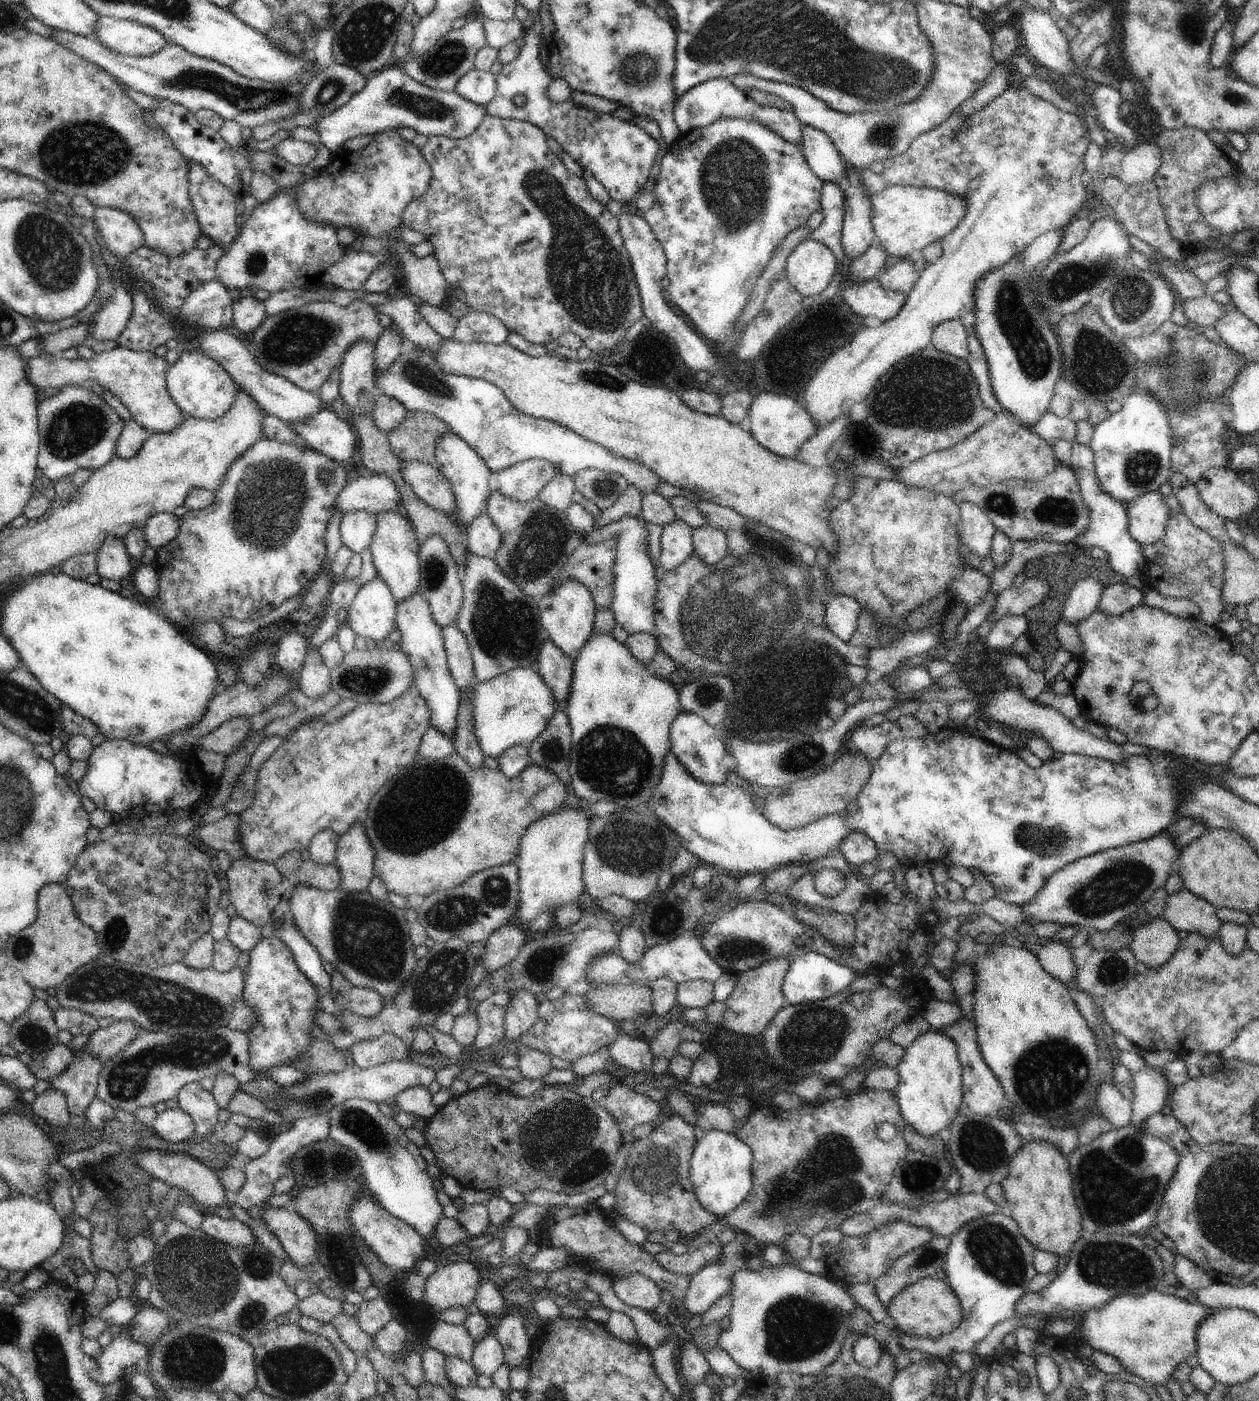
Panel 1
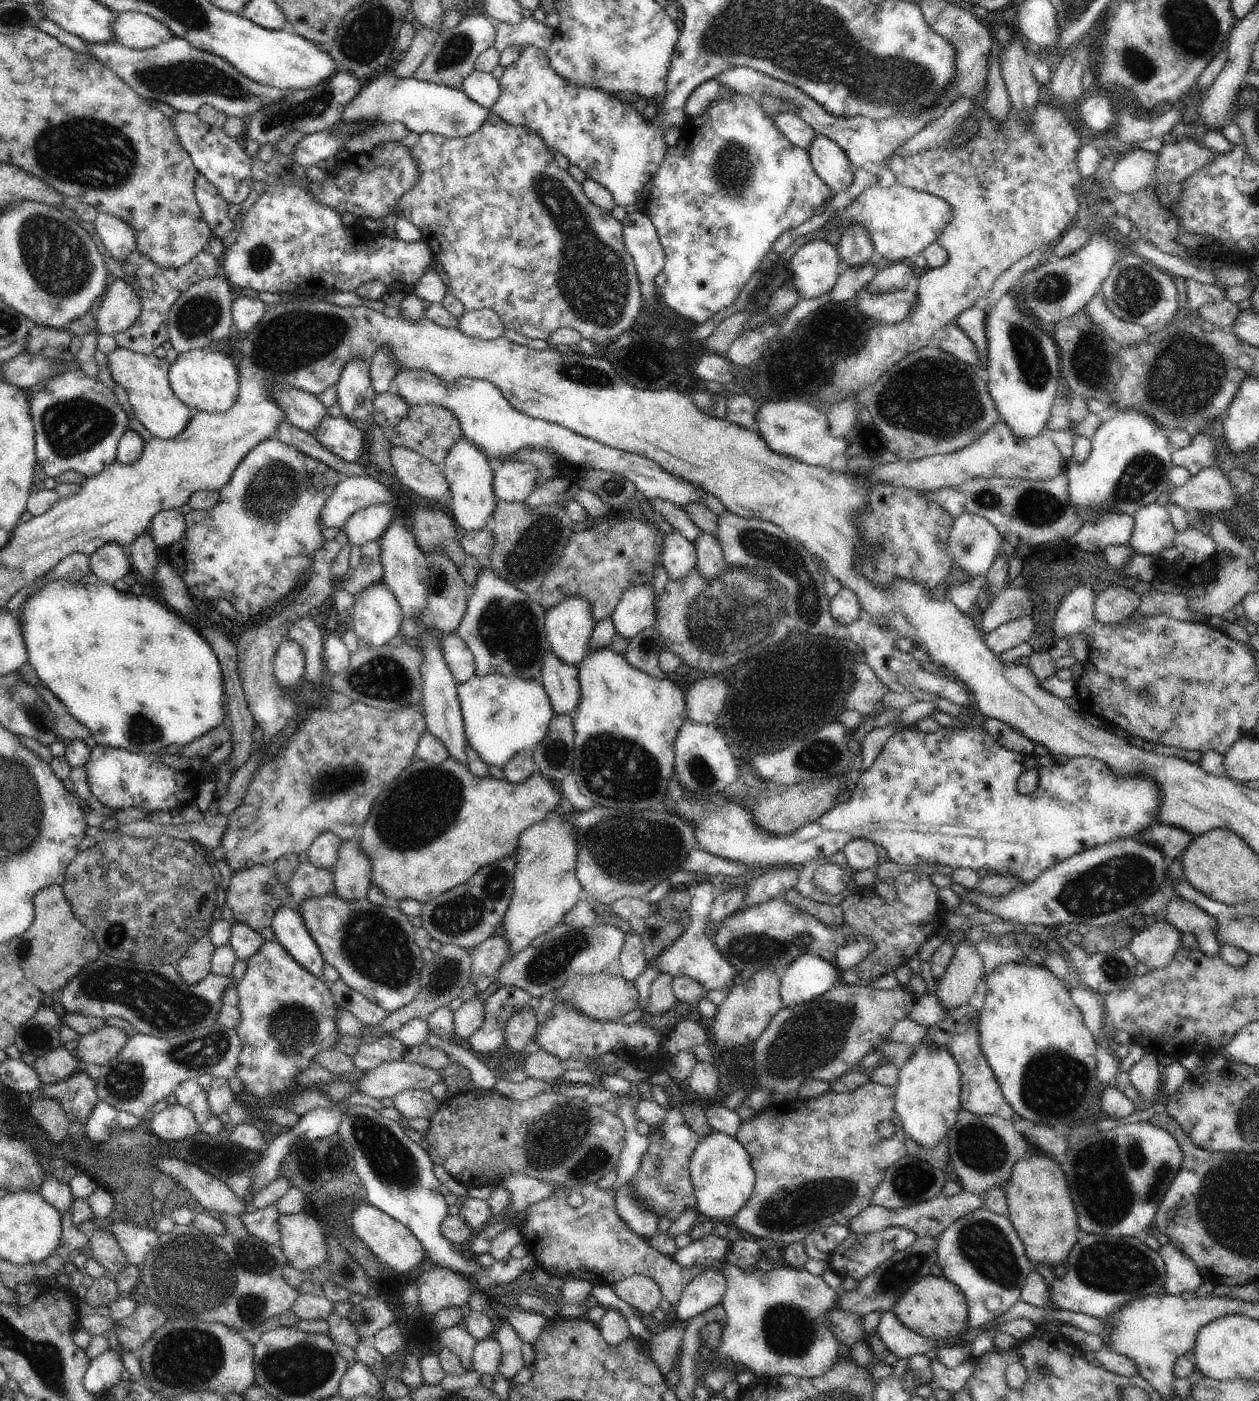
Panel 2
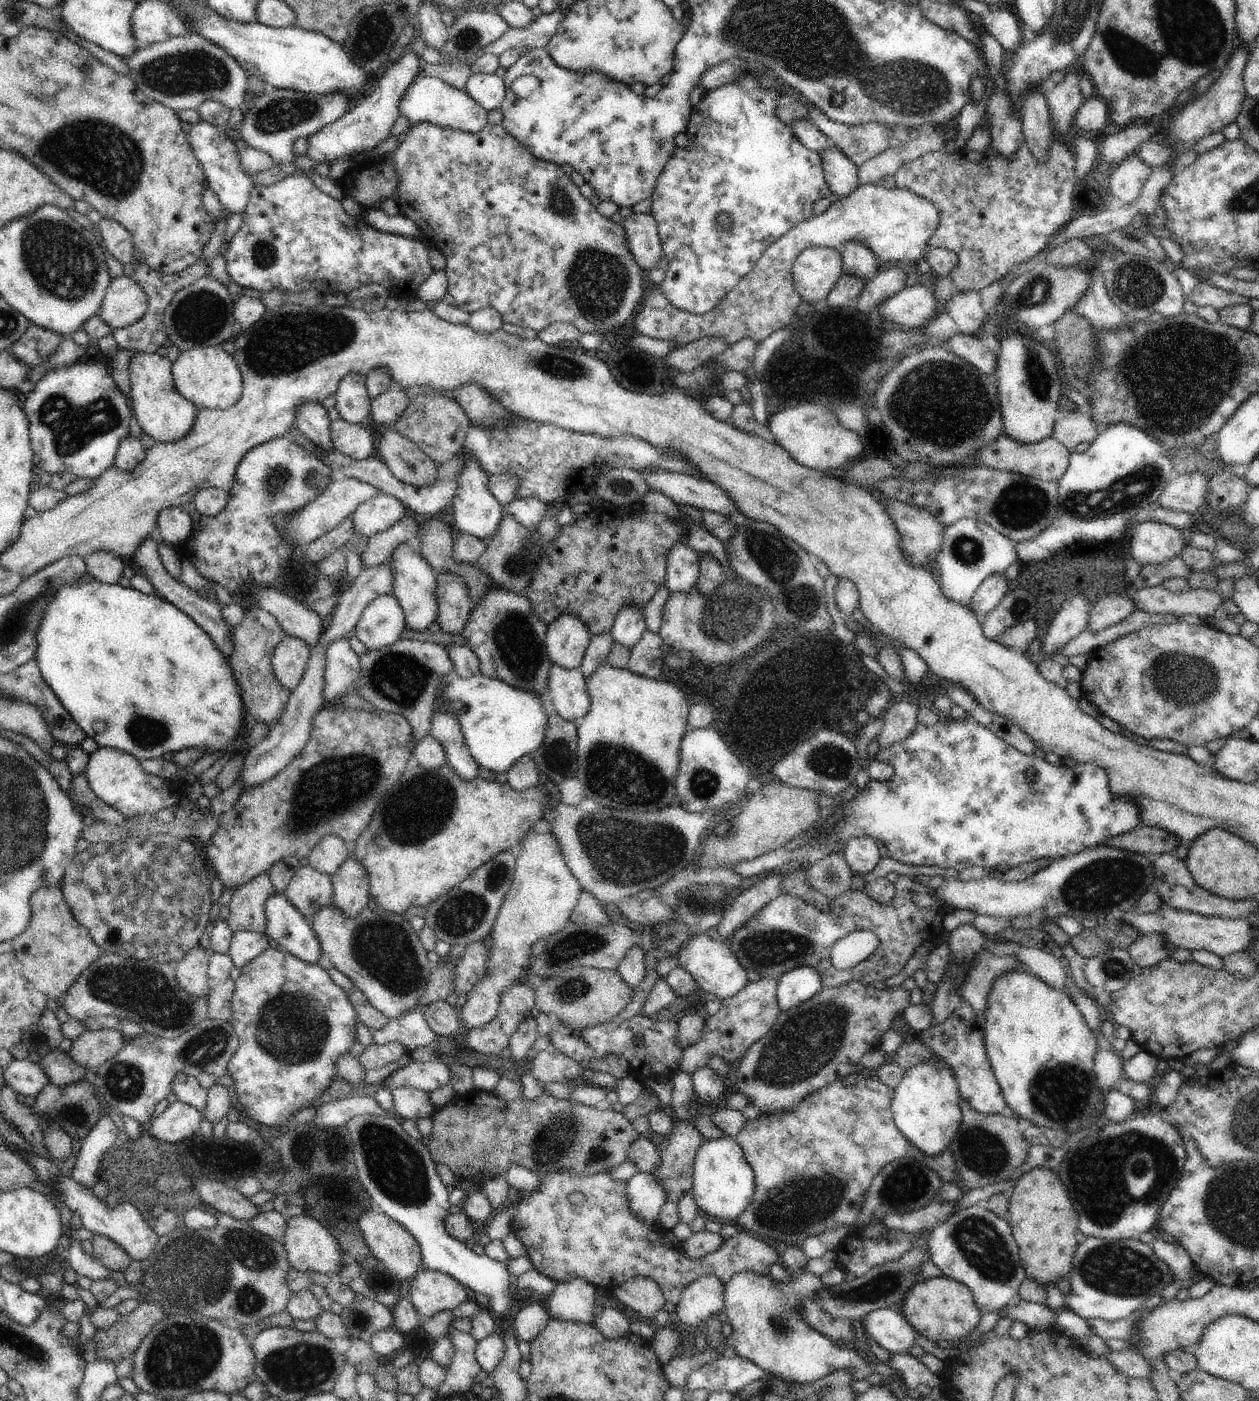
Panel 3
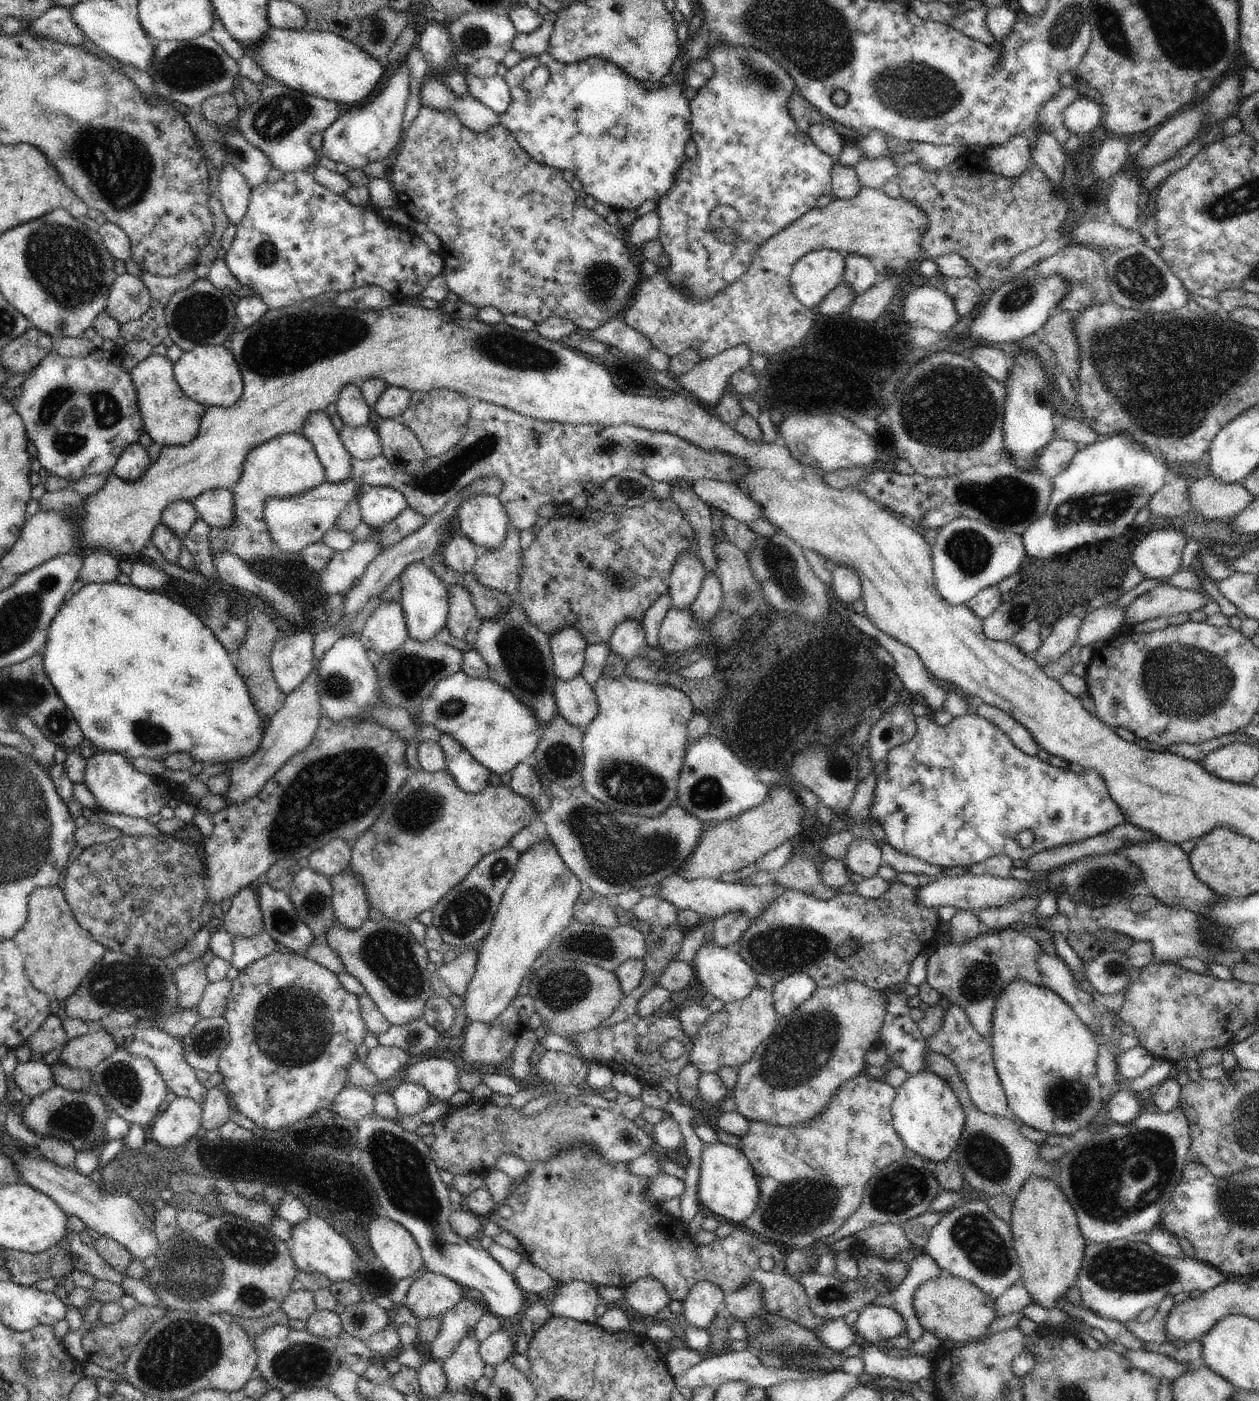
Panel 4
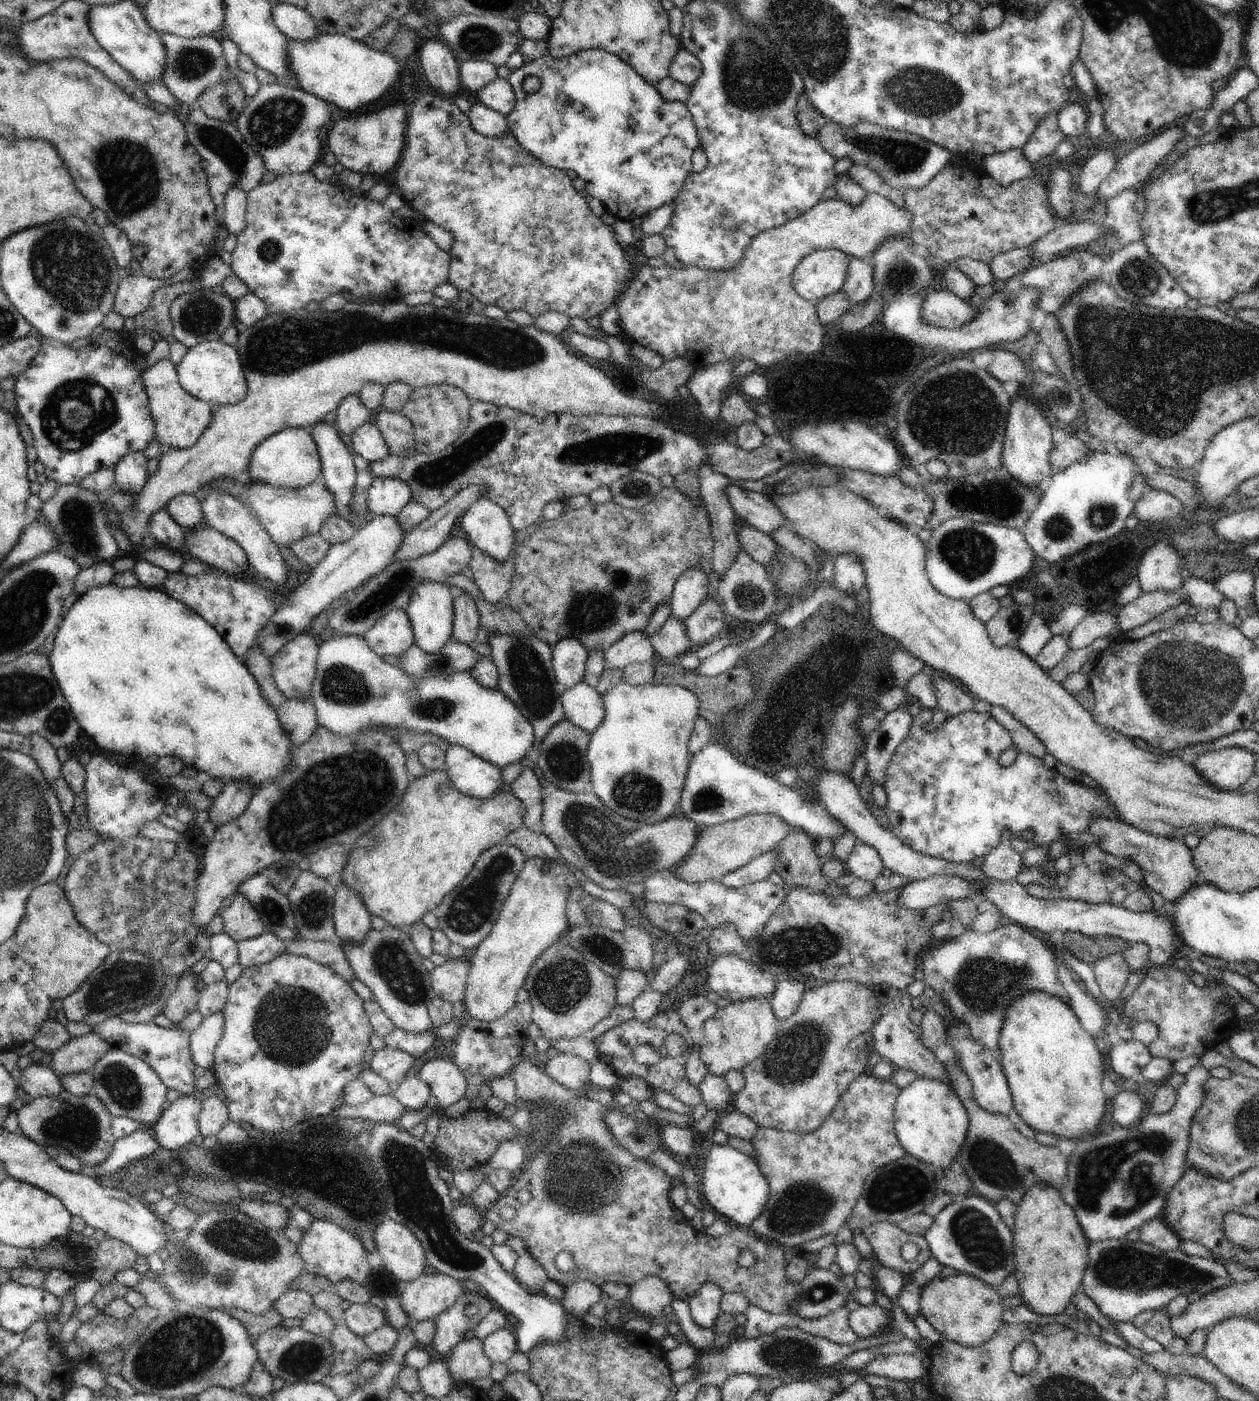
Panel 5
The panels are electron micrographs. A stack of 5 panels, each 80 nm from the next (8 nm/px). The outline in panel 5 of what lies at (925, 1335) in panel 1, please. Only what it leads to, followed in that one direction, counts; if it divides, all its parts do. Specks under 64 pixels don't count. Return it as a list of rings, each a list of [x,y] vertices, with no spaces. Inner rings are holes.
[[[966,1273],[936,1277],[927,1282],[921,1288],[919,1303],[922,1316],[944,1338],[965,1347],[977,1347],[987,1343],[1003,1325],[1002,1312],[1006,1309],[995,1288]]]

